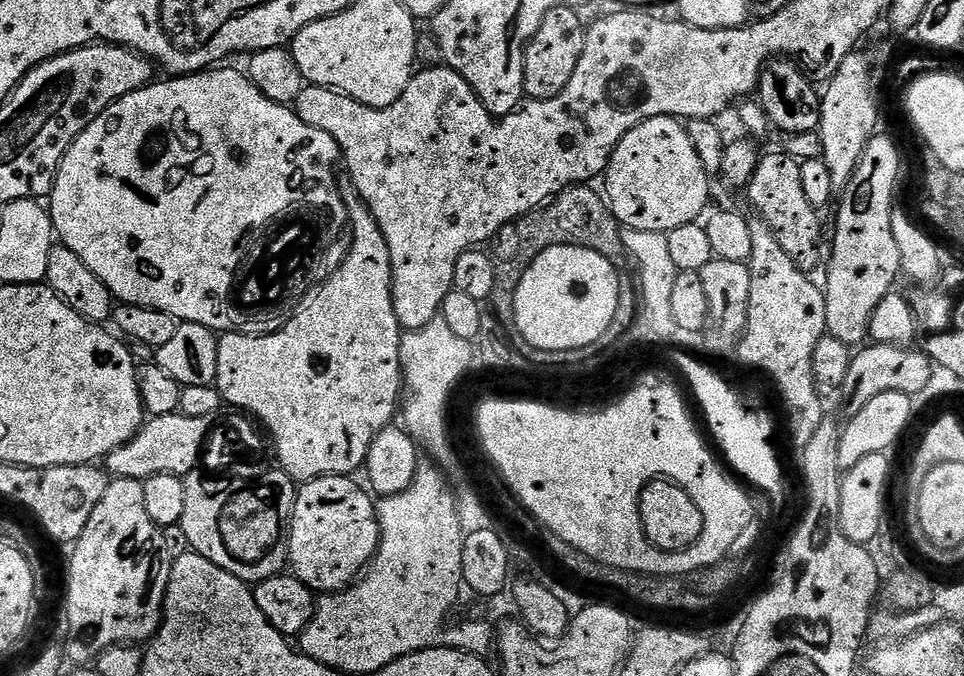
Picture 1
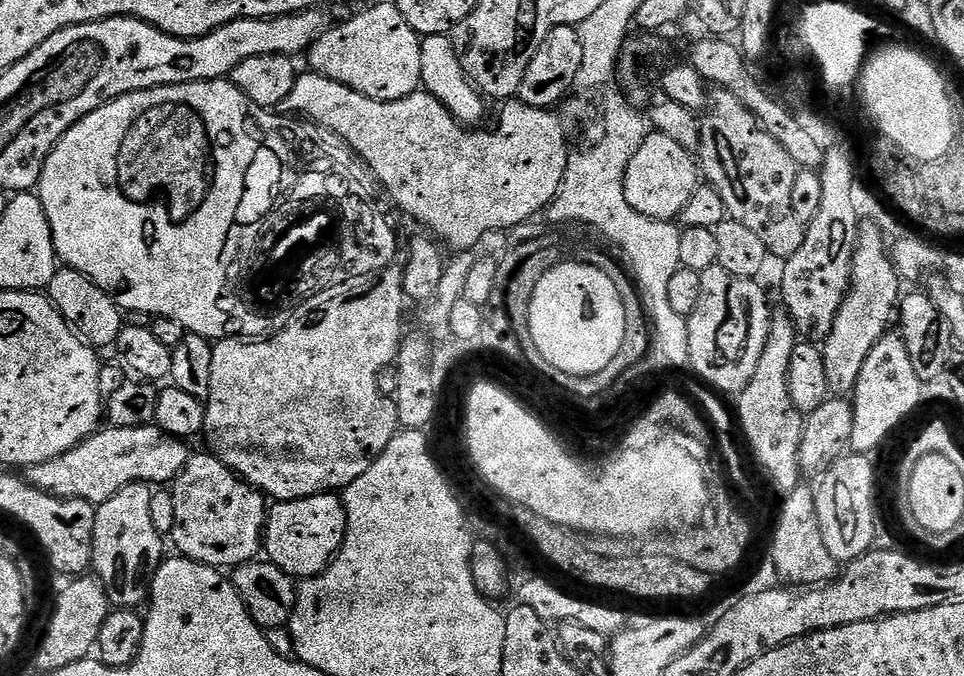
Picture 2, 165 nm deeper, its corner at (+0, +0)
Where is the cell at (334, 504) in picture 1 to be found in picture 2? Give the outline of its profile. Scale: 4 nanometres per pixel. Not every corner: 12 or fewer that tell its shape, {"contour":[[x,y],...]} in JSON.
{"contour":[[336,492],[268,509],[263,551],[293,578],[326,571],[346,534]]}

